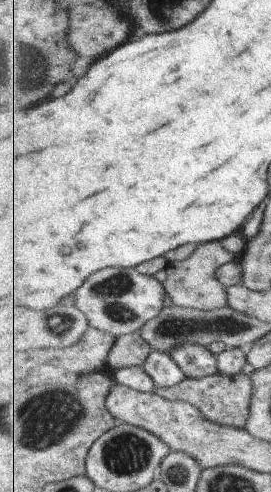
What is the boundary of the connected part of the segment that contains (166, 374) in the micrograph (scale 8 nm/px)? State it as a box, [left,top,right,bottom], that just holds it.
[143,349,188,389]

